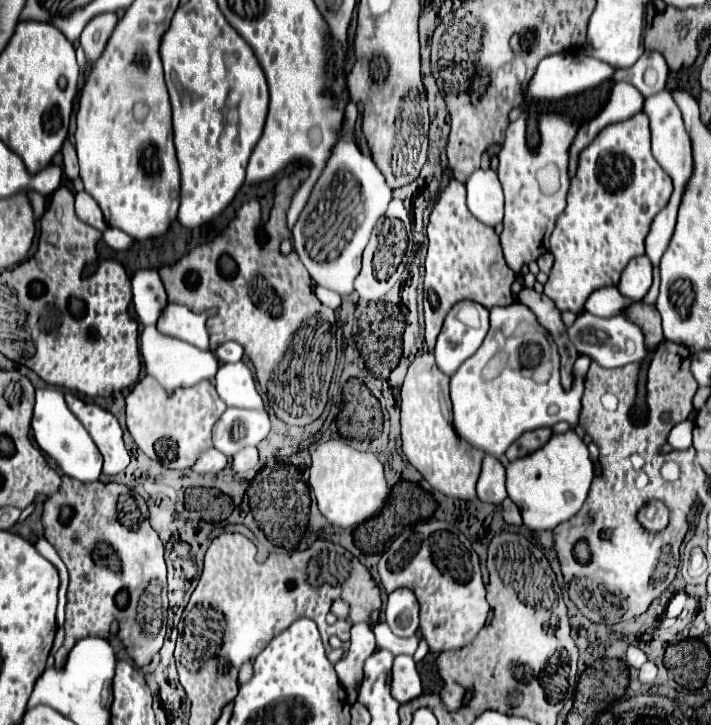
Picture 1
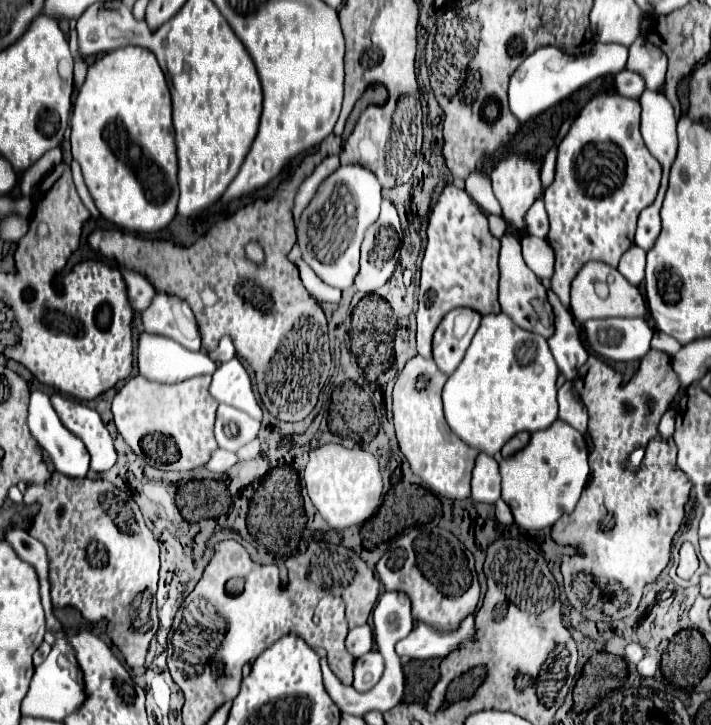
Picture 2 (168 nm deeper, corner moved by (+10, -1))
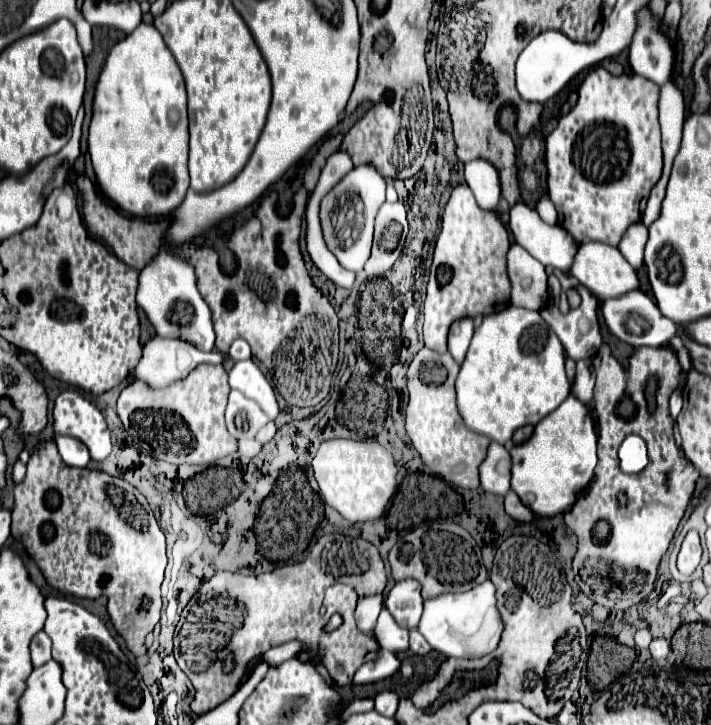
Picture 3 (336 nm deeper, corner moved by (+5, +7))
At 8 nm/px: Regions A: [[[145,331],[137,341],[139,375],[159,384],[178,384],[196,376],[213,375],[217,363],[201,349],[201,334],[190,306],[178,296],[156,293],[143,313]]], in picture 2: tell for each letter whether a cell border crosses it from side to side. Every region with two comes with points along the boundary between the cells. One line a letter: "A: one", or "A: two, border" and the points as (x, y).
A: two, border (144, 331), (171, 337), (188, 349), (201, 350)

